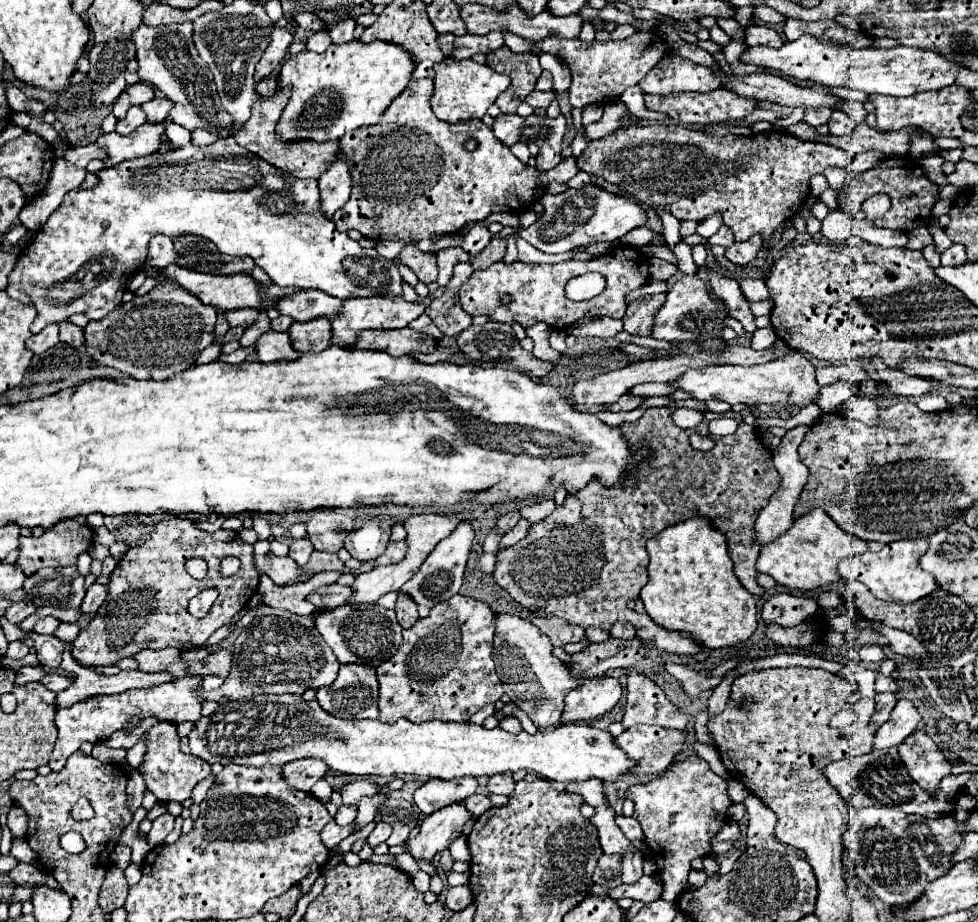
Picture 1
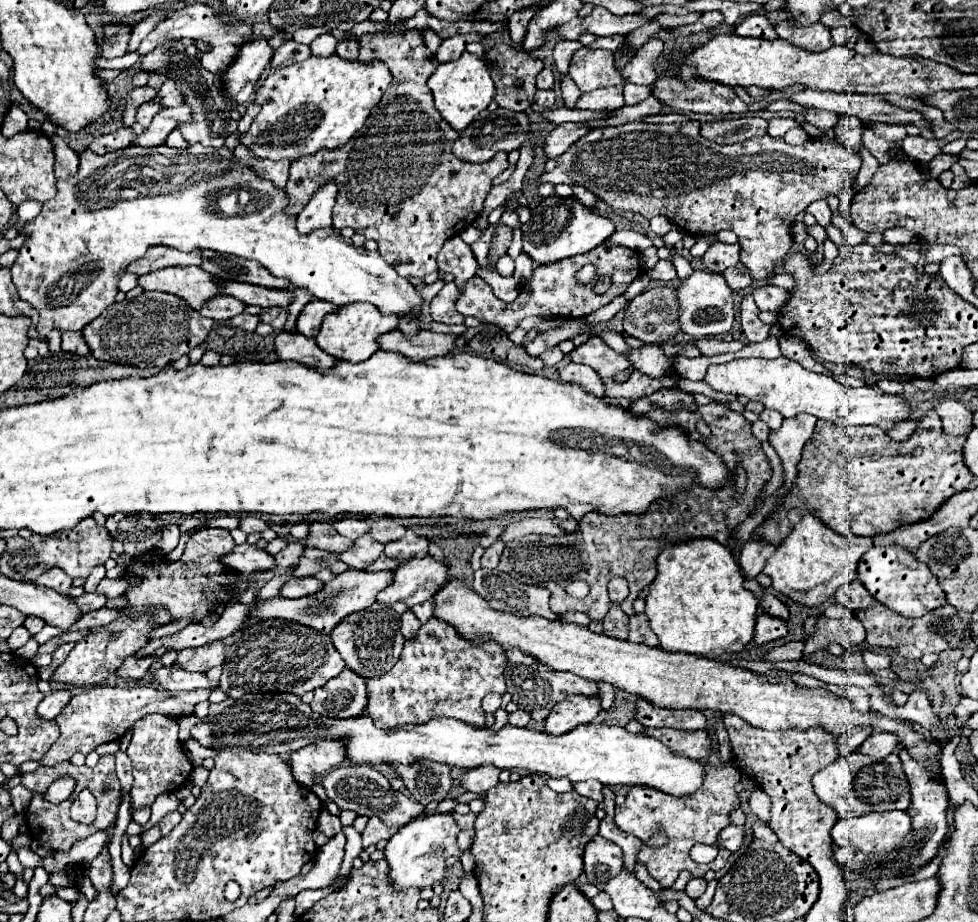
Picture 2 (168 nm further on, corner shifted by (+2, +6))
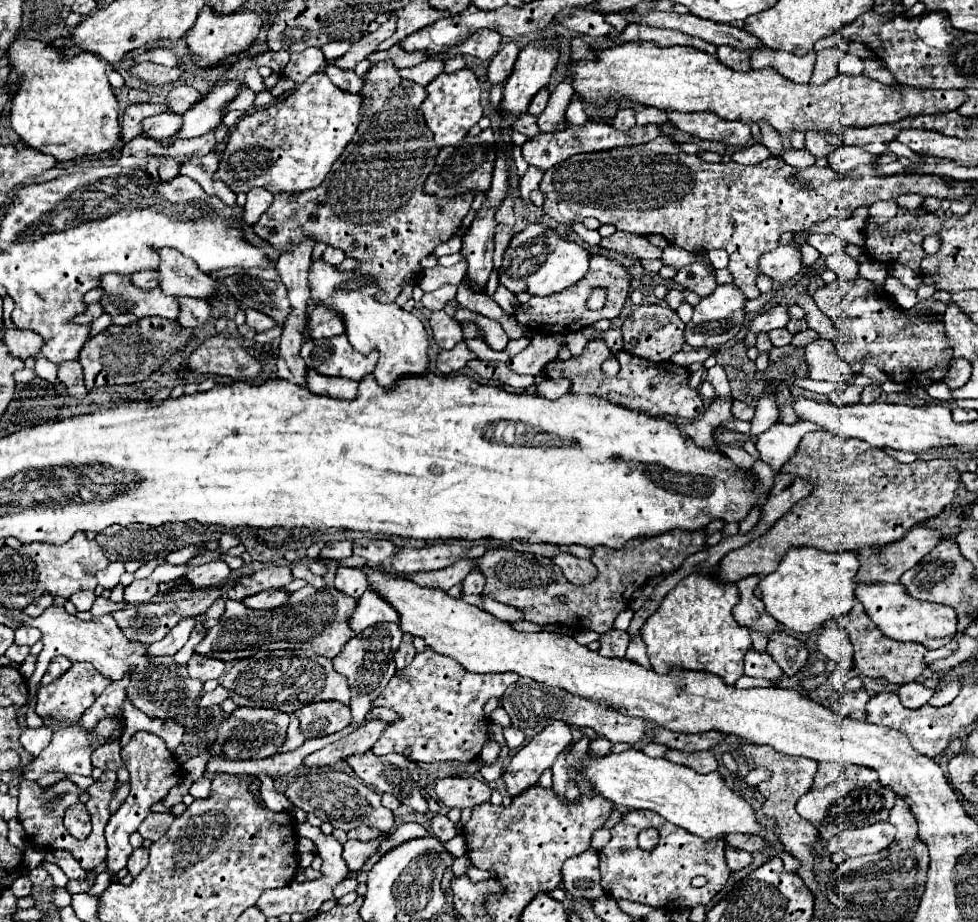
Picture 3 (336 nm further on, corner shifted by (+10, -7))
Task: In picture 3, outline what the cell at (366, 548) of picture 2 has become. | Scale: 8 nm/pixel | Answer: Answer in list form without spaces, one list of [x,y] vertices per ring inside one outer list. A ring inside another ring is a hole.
[[[339,567],[337,573],[335,573],[335,589],[353,597],[353,599],[359,599],[365,591],[367,591],[369,583],[367,583],[367,577],[361,569],[353,569],[353,567]]]

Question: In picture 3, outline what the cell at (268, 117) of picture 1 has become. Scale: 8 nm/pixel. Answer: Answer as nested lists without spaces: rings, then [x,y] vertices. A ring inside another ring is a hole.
[[[251,189],[249,195],[247,195],[247,203],[245,203],[245,209],[243,209],[243,221],[253,227],[259,217],[267,211],[267,207],[273,203],[273,195],[267,191],[267,189]]]

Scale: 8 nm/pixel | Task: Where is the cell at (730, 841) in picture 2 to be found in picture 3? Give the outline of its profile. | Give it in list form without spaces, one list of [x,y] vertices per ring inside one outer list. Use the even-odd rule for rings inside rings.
[[[731,847],[725,851],[725,857],[727,857],[727,865],[729,865],[731,871],[739,871],[739,869],[743,869],[743,867],[753,863],[753,855],[751,853],[739,851],[739,849],[731,849]]]

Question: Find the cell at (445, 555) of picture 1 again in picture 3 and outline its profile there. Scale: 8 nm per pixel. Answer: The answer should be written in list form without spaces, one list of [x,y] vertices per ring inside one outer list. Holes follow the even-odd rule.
[[[367,589],[363,593],[363,597],[357,601],[357,607],[351,615],[351,631],[353,635],[359,635],[363,629],[375,625],[375,623],[383,623],[383,621],[399,621],[399,615],[395,609],[391,609],[391,605],[387,605],[385,599],[377,597],[377,593],[371,589]]]

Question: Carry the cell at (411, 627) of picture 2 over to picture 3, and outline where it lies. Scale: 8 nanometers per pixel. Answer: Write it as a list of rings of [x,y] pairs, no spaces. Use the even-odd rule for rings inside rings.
[[[401,643],[397,653],[395,653],[395,663],[397,663],[397,669],[405,669],[415,657],[415,647],[413,643]]]

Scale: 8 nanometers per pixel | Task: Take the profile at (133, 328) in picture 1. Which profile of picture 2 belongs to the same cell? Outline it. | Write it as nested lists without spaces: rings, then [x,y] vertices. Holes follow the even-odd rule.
[[[143,292],[133,300],[115,302],[105,308],[101,316],[83,328],[83,336],[97,360],[137,368],[165,368],[199,346],[213,326],[215,320],[203,318],[179,296],[169,296],[167,292]]]

